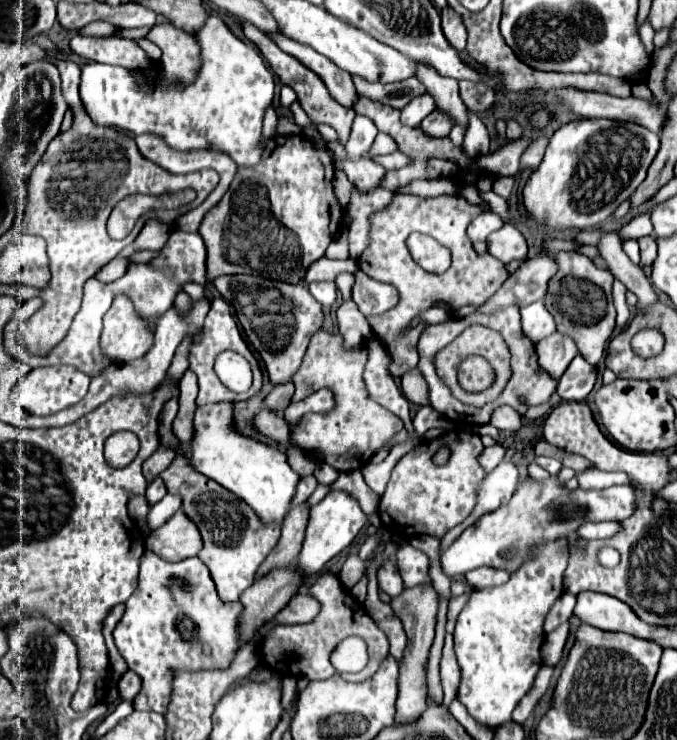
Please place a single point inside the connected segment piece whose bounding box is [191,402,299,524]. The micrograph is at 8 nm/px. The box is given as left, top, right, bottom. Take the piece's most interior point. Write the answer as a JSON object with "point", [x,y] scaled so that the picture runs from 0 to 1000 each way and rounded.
{"point":[383,641]}

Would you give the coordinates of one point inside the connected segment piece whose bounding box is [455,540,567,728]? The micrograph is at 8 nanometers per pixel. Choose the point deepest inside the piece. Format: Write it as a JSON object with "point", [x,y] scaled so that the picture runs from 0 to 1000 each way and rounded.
{"point":[736,858]}

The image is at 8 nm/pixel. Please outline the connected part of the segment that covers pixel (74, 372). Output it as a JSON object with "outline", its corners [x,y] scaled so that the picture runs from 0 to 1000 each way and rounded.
{"outline":[[[69,495],[69,497],[52,497],[46,500],[46,505],[37,505],[28,522],[28,530],[19,530],[16,538],[19,543],[25,543],[28,549],[34,549],[43,559],[52,562],[69,562],[69,559],[81,559],[111,543],[117,543],[123,538],[123,532],[129,532],[131,527],[131,516],[134,511],[129,505],[123,505],[120,500],[114,500],[111,495]]]}

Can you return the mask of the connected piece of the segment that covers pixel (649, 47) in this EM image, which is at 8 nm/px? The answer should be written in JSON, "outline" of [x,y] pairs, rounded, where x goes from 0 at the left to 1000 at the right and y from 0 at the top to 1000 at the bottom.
{"outline":[[[953,30],[947,38],[944,38],[944,49],[947,49],[947,57],[950,57],[950,62],[953,62],[953,68],[956,68],[956,73],[962,73],[965,70],[965,41],[962,41],[962,32],[959,30]]]}

